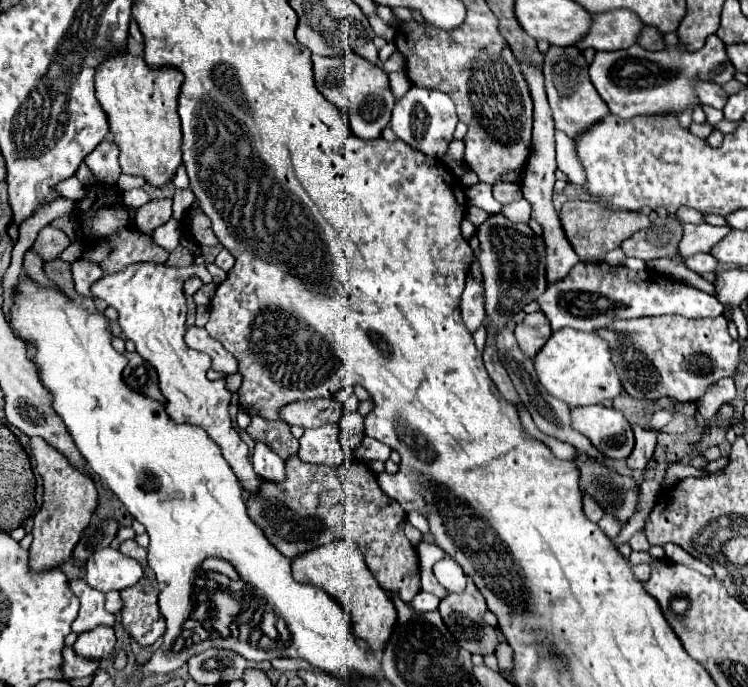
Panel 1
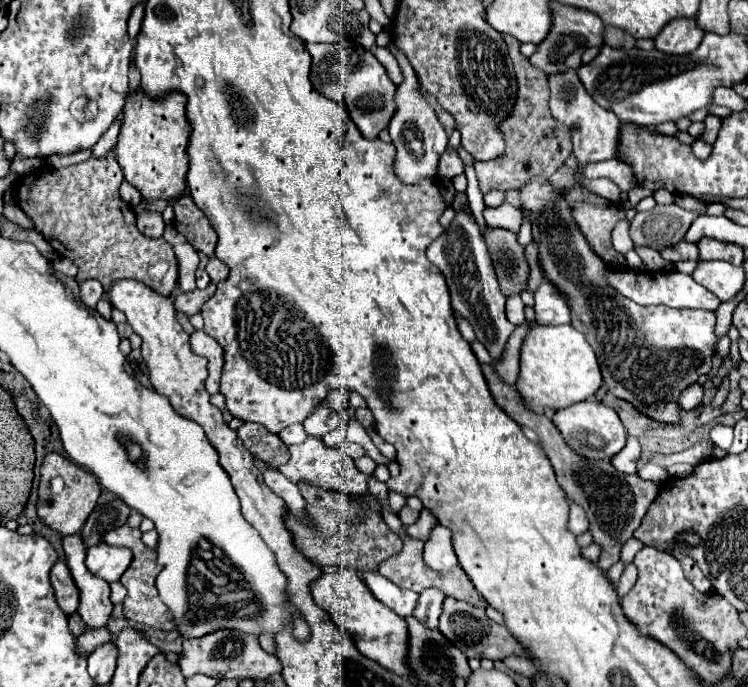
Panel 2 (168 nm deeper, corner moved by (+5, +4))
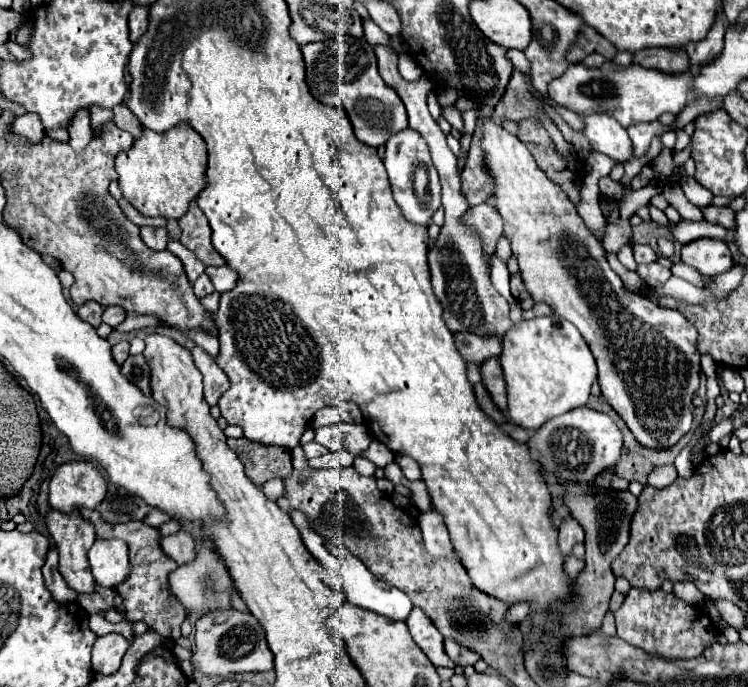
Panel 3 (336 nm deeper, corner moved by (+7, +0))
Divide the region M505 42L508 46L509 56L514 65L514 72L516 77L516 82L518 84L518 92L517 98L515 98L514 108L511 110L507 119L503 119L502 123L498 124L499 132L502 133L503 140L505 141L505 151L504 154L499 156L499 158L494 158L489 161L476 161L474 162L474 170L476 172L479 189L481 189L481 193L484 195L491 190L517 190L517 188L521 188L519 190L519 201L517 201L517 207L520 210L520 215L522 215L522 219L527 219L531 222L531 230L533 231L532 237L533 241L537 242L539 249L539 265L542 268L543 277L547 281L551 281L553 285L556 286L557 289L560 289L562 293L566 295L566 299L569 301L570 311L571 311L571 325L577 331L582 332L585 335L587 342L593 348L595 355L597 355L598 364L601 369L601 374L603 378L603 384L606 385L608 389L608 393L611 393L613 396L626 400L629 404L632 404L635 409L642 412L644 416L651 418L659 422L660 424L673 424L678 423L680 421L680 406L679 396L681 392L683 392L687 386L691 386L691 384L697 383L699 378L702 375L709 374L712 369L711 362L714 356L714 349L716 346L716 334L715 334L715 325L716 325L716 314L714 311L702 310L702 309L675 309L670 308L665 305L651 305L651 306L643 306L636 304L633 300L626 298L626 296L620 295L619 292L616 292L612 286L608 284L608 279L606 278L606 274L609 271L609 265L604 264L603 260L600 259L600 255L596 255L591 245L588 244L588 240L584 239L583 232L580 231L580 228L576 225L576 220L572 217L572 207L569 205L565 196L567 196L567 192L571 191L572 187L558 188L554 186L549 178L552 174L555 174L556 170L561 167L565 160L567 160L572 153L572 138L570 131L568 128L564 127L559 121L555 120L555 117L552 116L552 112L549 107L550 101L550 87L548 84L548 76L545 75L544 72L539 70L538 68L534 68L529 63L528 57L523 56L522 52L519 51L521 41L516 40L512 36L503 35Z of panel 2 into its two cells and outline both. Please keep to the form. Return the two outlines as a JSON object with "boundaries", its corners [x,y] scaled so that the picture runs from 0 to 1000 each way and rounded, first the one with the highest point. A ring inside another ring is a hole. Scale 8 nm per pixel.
{"boundaries":[[[[672,51],[679,67],[680,82],[687,95],[693,122],[687,157],[678,173],[666,180],[667,192],[675,205],[674,224],[654,234],[634,236],[640,275],[647,284],[656,277],[691,277],[709,259],[734,261],[765,223],[765,201],[759,186],[742,175],[734,156],[735,127],[733,111],[707,92],[706,83],[694,74],[697,60]]],[[[711,258],[702,268],[699,268],[698,275],[694,277],[694,293],[691,293],[691,301],[695,306],[695,313],[698,319],[705,319],[710,323],[710,335],[713,336],[711,345],[713,351],[718,352],[721,362],[721,386],[725,390],[726,403],[731,409],[737,409],[745,421],[749,421],[751,426],[757,429],[757,435],[761,438],[762,453],[763,453],[763,473],[771,482],[778,483],[782,488],[785,498],[793,507],[795,517],[798,517],[799,530],[803,537],[803,544],[806,550],[806,559],[810,560],[813,572],[820,576],[837,582],[841,588],[845,588],[849,595],[858,600],[861,606],[870,608],[881,614],[882,617],[900,617],[909,613],[909,591],[908,576],[918,562],[932,557],[939,546],[948,544],[952,537],[951,527],[955,518],[955,508],[957,504],[957,457],[955,453],[939,451],[939,450],[902,450],[896,448],[889,444],[870,444],[860,445],[850,443],[846,437],[837,434],[837,431],[829,429],[824,425],[818,416],[813,413],[813,406],[810,399],[814,394],[814,386],[807,384],[806,378],[802,377],[802,371],[797,371],[790,357],[786,355],[786,349],[781,348],[779,338],[770,328],[770,320],[765,316],[765,301],[761,298],[755,285],[758,279],[763,278],[765,272],[746,274],[741,271],[734,261],[722,261],[722,258]]]]}

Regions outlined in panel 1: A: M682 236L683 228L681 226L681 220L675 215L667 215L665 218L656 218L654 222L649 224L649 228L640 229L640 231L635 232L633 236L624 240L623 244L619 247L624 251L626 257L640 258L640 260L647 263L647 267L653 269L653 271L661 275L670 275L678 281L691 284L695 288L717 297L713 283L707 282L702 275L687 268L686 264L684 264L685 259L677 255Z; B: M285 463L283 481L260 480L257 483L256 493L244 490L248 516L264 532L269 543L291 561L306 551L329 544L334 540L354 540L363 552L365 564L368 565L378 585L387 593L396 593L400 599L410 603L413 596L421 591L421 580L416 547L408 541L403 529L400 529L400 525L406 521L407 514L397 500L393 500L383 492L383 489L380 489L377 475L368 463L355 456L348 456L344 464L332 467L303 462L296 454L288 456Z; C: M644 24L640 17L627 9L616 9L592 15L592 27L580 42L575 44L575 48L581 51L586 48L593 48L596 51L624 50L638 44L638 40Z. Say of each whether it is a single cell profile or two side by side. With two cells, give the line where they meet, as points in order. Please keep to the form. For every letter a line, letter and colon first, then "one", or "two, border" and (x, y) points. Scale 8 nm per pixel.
A: two, border (677, 256), (654, 258), (646, 262)
B: one
C: one

